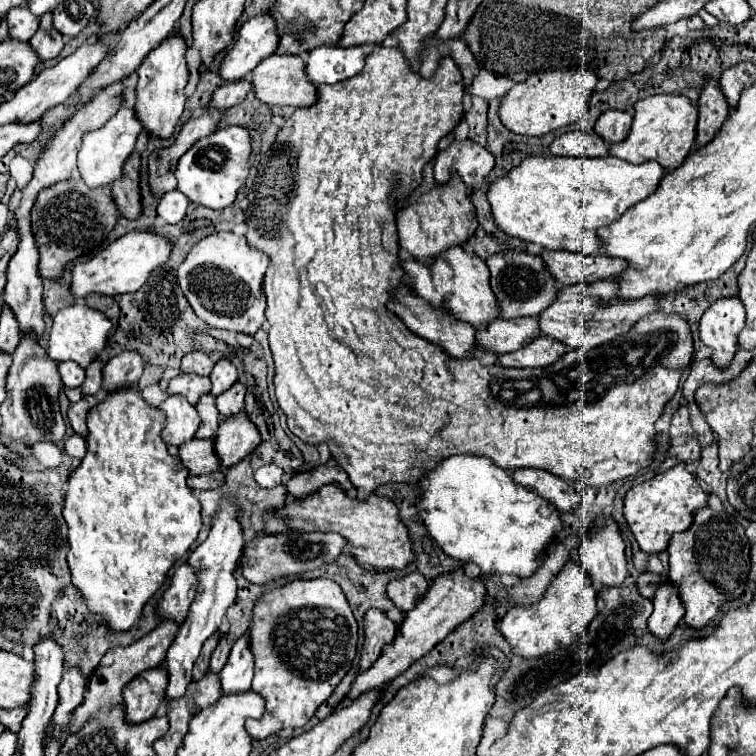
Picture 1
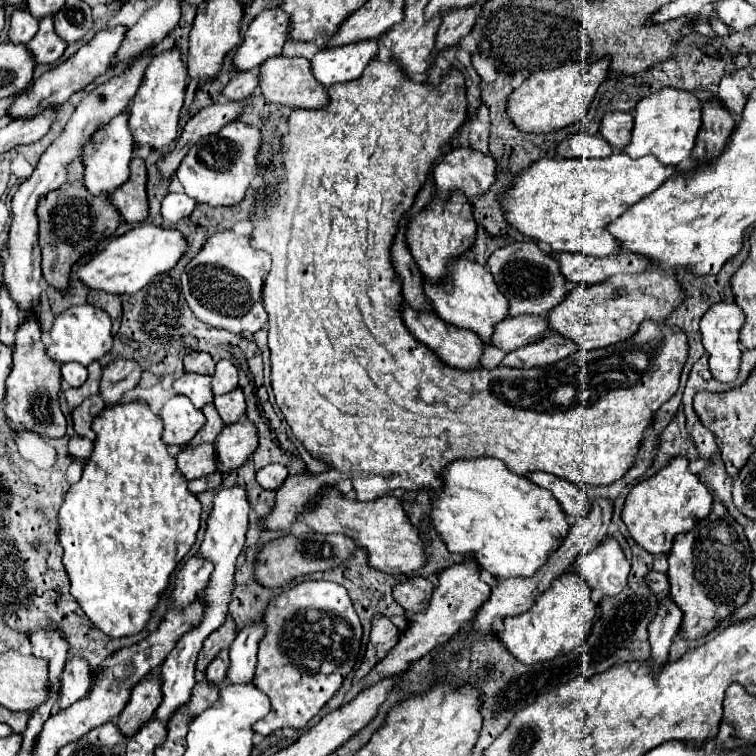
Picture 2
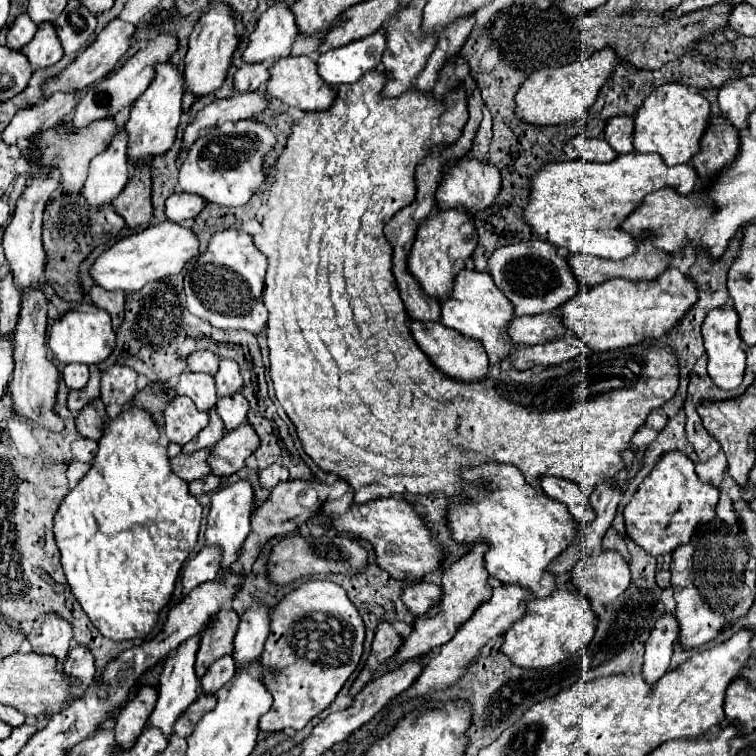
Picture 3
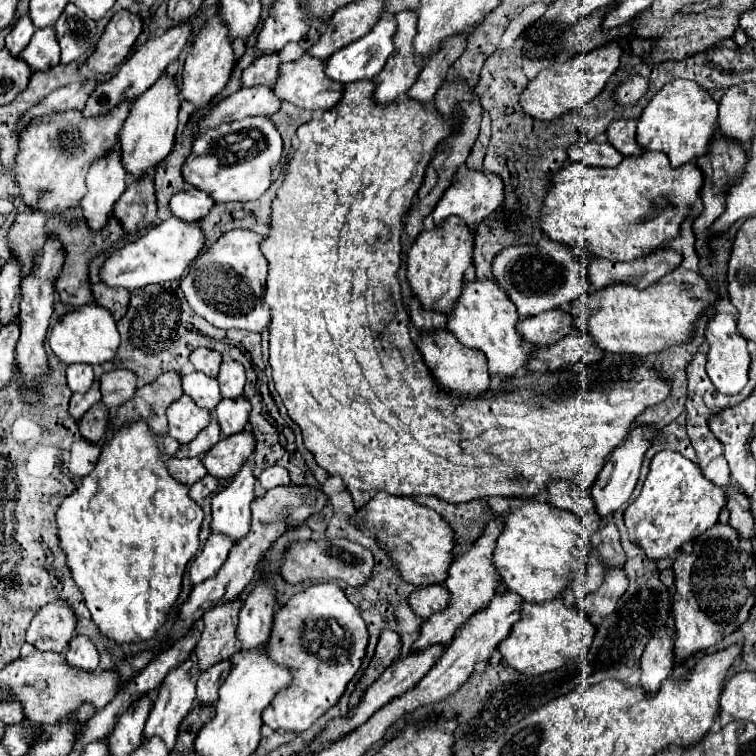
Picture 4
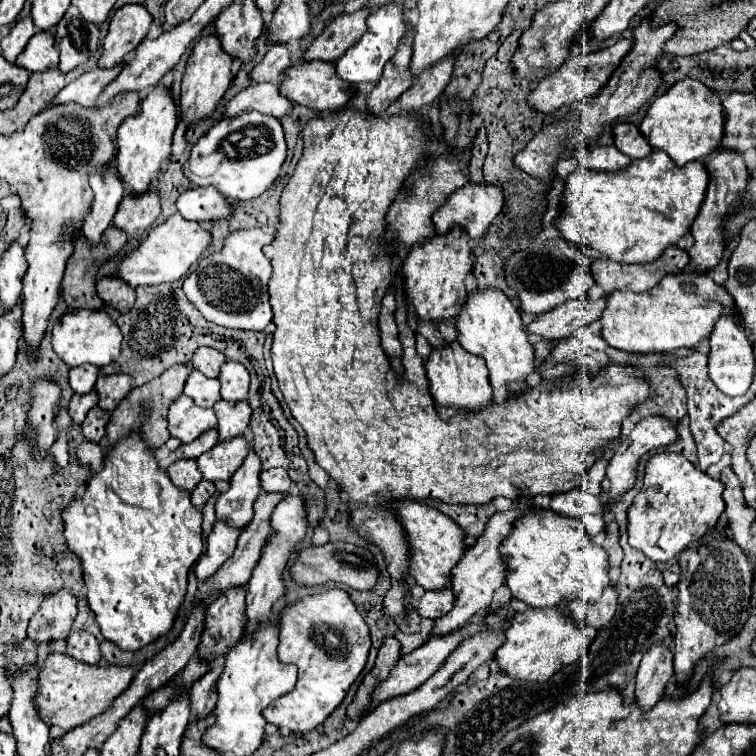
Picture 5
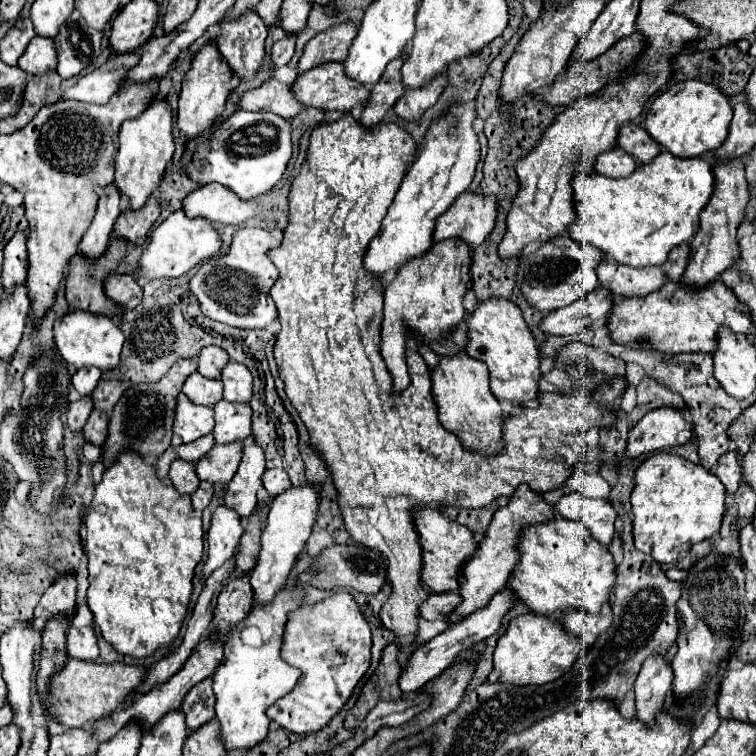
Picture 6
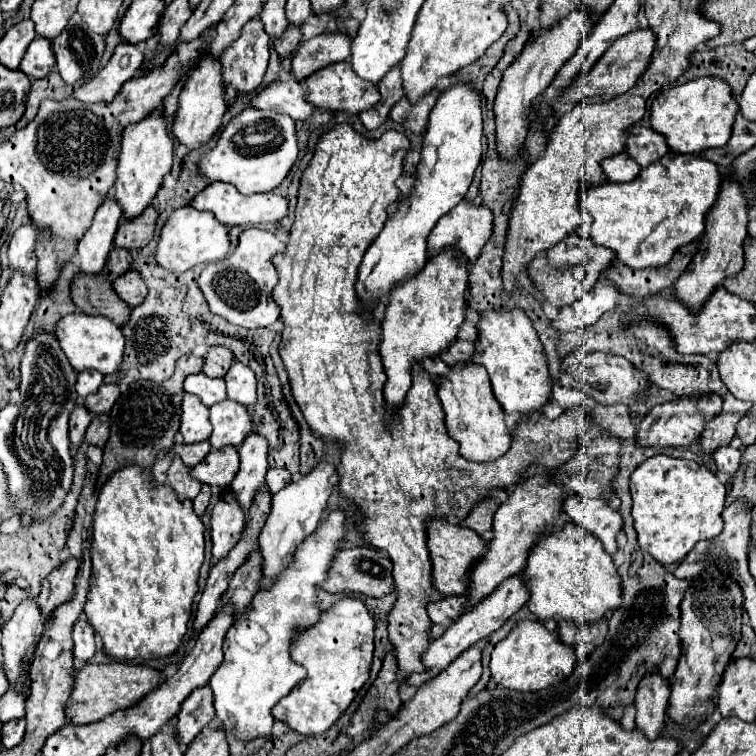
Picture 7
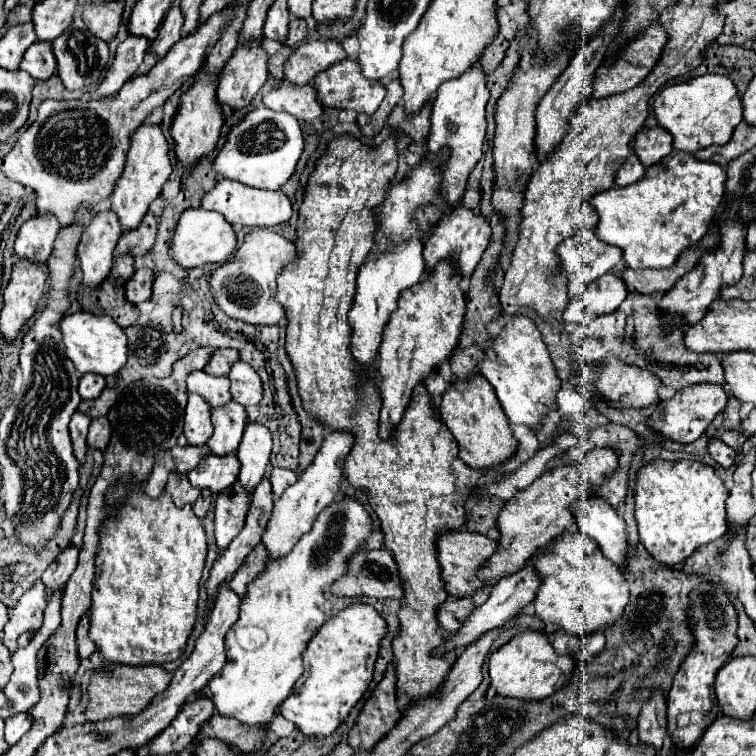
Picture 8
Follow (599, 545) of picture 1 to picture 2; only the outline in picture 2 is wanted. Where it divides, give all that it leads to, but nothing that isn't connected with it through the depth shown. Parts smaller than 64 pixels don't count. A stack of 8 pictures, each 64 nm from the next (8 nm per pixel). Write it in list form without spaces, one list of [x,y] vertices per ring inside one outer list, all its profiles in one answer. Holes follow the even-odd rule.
[[[608,536],[596,550],[578,556],[576,570],[592,590],[600,588],[604,596],[616,596],[628,584],[630,562],[626,560],[620,544]],[[570,570],[568,574],[554,580],[554,584],[544,594],[540,594],[528,612],[506,618],[500,638],[510,654],[522,664],[550,662],[558,654],[568,652],[568,648],[576,650],[590,636],[594,616],[596,606],[590,600],[590,588],[586,588],[586,582],[582,576],[578,576],[578,572]]]

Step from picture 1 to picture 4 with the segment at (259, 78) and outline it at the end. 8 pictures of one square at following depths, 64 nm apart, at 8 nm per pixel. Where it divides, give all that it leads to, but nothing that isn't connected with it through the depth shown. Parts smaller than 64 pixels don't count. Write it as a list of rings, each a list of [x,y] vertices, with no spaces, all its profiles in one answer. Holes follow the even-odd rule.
[[[304,54],[300,60],[296,62],[290,62],[290,64],[282,64],[280,68],[280,76],[278,76],[278,82],[274,84],[274,94],[280,98],[280,100],[288,100],[304,110],[320,110],[320,112],[326,112],[330,108],[334,108],[340,100],[342,100],[342,94],[344,94],[344,84],[342,82],[334,82],[326,76],[326,64],[318,58],[312,58],[310,54]]]

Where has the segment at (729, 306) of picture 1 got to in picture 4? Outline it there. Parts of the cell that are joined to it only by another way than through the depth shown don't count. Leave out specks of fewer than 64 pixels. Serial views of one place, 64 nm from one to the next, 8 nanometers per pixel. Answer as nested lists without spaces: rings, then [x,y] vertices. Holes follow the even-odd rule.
[[[714,314],[706,326],[706,342],[710,344],[706,362],[706,372],[710,380],[722,394],[740,394],[742,388],[748,384],[750,352],[746,338],[736,328],[736,318],[732,314]]]

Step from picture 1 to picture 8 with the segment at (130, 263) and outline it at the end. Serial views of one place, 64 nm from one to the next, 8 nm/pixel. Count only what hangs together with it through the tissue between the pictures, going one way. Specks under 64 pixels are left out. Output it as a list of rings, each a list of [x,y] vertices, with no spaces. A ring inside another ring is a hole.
[[[184,210],[178,228],[174,232],[174,244],[172,244],[172,258],[184,266],[184,268],[196,268],[208,262],[218,262],[224,264],[236,250],[238,238],[232,228],[232,224],[226,222],[226,218],[218,212],[208,212],[208,210]]]

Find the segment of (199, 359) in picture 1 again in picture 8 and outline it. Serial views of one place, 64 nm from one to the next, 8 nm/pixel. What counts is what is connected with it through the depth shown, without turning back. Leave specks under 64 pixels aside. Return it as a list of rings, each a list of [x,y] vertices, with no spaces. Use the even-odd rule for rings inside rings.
[[[220,348],[220,350],[214,350],[214,356],[210,358],[208,366],[204,368],[204,372],[212,374],[212,376],[226,376],[232,368],[234,362],[240,360],[240,352],[234,350],[234,348]]]

